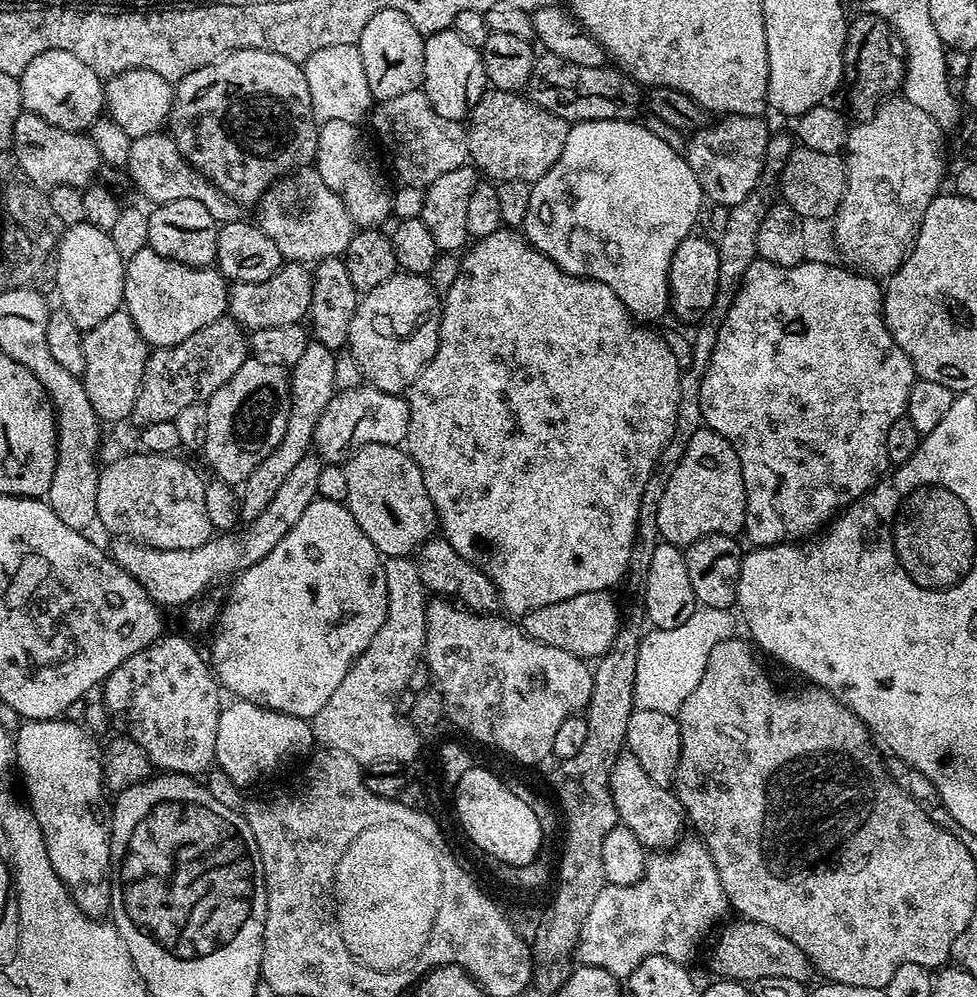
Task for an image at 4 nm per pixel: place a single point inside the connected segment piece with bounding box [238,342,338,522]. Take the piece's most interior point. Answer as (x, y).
(312, 386)

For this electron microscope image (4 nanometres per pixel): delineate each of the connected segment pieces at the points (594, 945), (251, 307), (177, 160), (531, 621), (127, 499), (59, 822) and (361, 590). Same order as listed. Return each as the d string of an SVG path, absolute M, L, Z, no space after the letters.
M684 838L667 850L653 851L648 857L648 865L644 867L644 877L638 882L630 886L605 883L581 928L578 960L581 965L601 968L617 978L628 977L636 969L638 962L651 956L665 956L688 966L695 958L700 943L708 935L713 935L717 927L716 920L723 921L727 912L730 912L730 905L724 893L722 878L718 876L718 870L704 841L699 838Z
M284 262L280 269L262 282L233 283L228 290L228 311L241 328L257 332L266 326L299 324L309 315L312 297L312 274L304 262Z
M167 131L146 134L142 138L132 140L129 145L128 176L136 183L137 190L146 199L152 200L153 205L178 202L178 198L194 198L194 202L202 202L202 206L206 206L206 210L210 210L212 217L221 225L233 223L239 217L236 215L242 212L241 205L210 183L204 177L203 171L178 150Z
M608 590L587 592L525 612L522 616L524 633L546 646L558 646L558 650L566 650L585 662L595 661L611 651L620 628L622 608L616 605L612 595Z
M135 450L117 455L113 464L103 465L98 478L96 519L101 525L104 523L106 531L113 532L113 537L133 540L158 550L190 550L212 539L214 529L210 514L206 514L205 477L200 477L178 457L176 454Z
M57 718L54 720L30 720L21 723L20 729L14 732L14 747L16 749L16 768L19 779L22 781L23 791L26 793L28 805L32 808L32 813L38 818L38 824L42 826L42 834L46 838L46 850L58 878L67 886L69 894L74 898L74 902L93 918L104 918L109 915L112 907L112 882L114 873L112 871L112 822L110 819L110 800L104 797L106 793L106 781L104 779L104 761L102 759L102 744L99 744L80 722L73 722L67 718Z
M323 498L312 500L310 506L306 506L302 518L298 518L298 522L292 527L290 534L286 534L286 538L282 538L282 542L278 542L278 546L274 546L274 550L270 550L270 554L266 554L266 558L262 558L262 562L250 566L245 572L239 573L235 577L236 585L233 586L228 601L219 609L218 623L214 628L216 637L212 640L210 664L214 669L217 681L227 691L229 688L234 694L233 697L248 700L260 708L270 709L271 712L281 712L287 716L298 716L302 720L311 721L312 717L318 714L318 710L322 710L322 706L326 706L326 702L330 702L330 694L334 694L334 690L338 690L338 682L342 682L342 678L346 678L350 666L366 650L366 646L370 646L374 634L378 634L380 625L384 623L388 594L384 561L385 557L380 555L374 542L370 542L370 538L366 538L366 534L362 534L358 522L354 522L347 506L341 502Z

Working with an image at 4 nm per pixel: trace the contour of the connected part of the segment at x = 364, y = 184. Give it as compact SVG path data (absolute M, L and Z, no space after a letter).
M337 120L320 124L314 167L318 174L322 174L322 182L340 196L353 225L380 226L384 219L389 219L392 211L392 192L386 185L380 184L380 168L371 150L364 145L360 130L357 125Z

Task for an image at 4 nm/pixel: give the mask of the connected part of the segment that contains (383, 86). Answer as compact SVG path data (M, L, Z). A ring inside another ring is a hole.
M382 10L366 22L358 47L373 101L398 98L398 94L410 94L423 85L424 42L425 37L416 29L414 22L398 10Z

